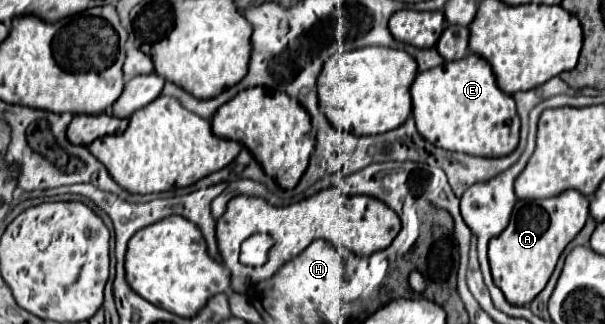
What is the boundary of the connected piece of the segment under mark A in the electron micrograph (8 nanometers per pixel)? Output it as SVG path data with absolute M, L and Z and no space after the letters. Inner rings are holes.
M565 190L545 200L515 204L509 226L489 242L491 276L509 304L527 306L545 288L561 252L579 234L587 218L589 200L577 190Z

